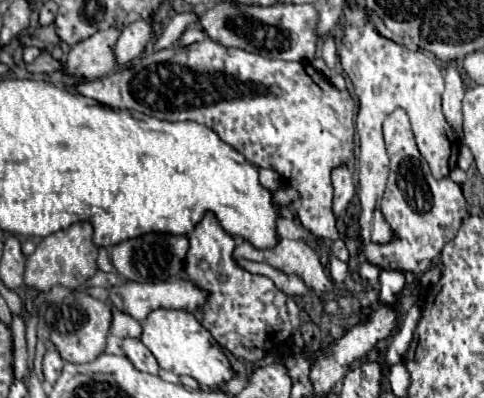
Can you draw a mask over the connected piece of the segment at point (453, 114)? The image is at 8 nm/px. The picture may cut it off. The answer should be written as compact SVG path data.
M455 68L445 70L445 92L443 92L443 114L447 124L457 132L459 138L463 138L463 114L461 114L461 102L463 102L463 82L459 78L459 72Z

